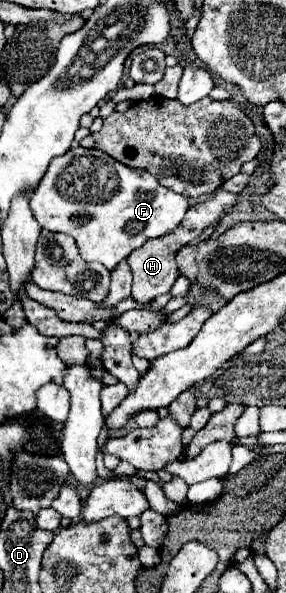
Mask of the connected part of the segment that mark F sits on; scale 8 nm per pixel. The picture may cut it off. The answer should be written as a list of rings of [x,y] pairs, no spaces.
[[[78,146],[50,162],[30,198],[30,208],[40,228],[72,236],[84,260],[96,260],[112,272],[146,240],[174,232],[188,210],[188,200],[160,186],[146,170],[124,166],[100,150]]]

